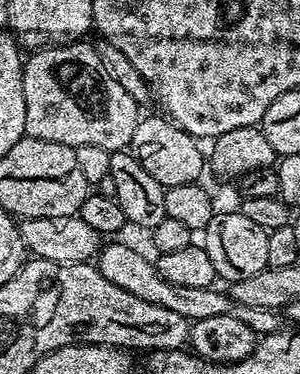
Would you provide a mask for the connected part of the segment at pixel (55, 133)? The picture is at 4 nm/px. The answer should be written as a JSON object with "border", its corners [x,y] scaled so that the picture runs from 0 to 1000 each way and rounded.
{"border":[[[297,112],[187,118],[167,128],[107,136],[77,176],[77,238],[83,241],[83,356],[150,380],[190,380],[233,396],[337,390],[390,406],[420,398],[470,318],[470,281],[403,233],[403,219],[350,187],[350,166],[323,144],[317,118]]]}

